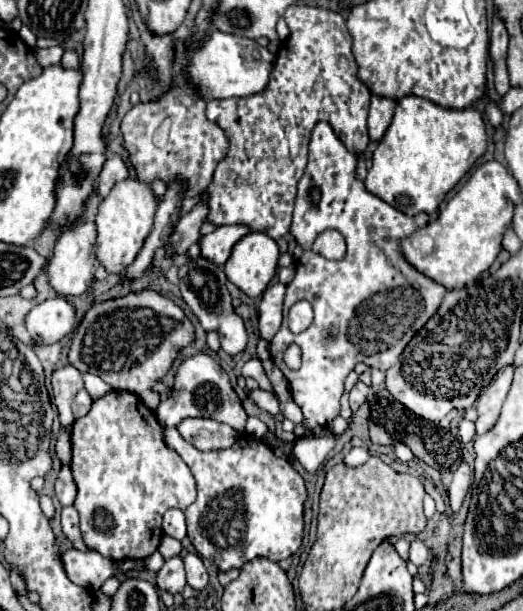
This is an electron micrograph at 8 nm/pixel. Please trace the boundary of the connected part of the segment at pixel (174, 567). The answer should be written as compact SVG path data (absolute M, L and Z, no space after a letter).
M172 557L158 571L158 589L176 595L176 593L182 593L184 587L186 587L184 563L182 563L180 557Z

